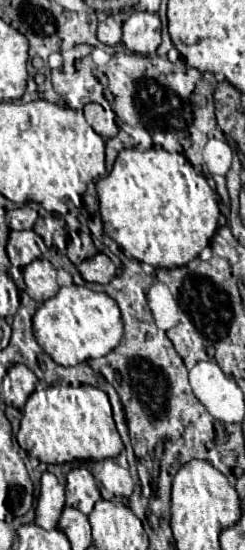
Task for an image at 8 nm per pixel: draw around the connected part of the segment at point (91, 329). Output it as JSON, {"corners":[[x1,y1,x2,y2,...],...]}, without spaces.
{"corners":[[61,287,55,297,45,301,33,315,33,335,45,353,63,367,79,365,87,359,111,353,123,337,119,305,107,295,87,287]]}

